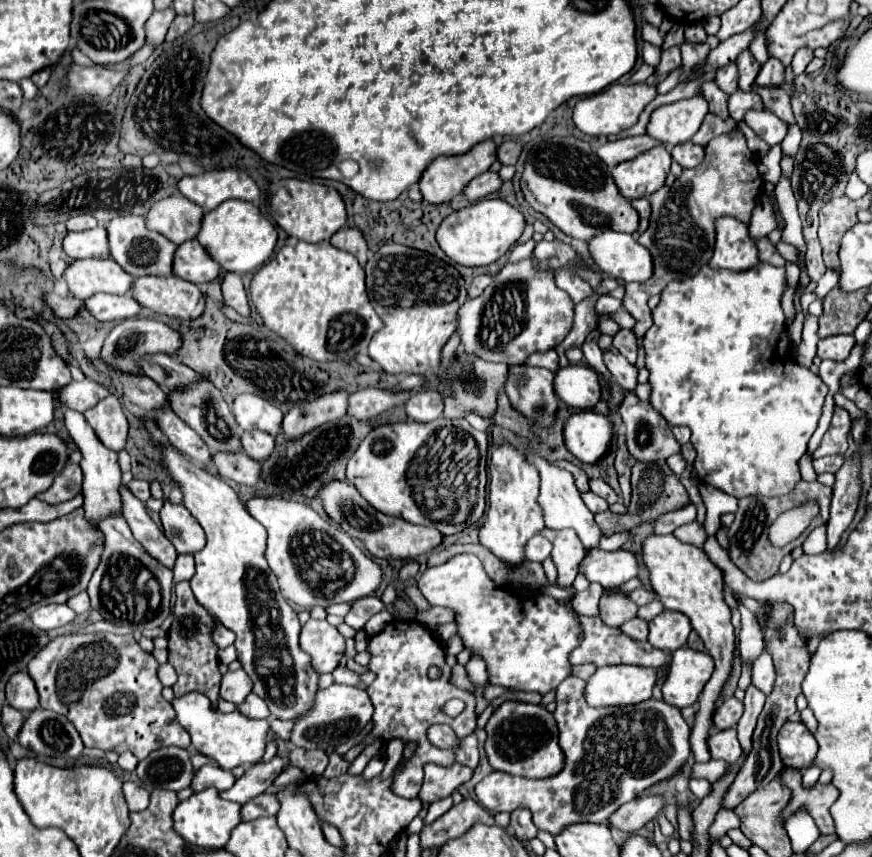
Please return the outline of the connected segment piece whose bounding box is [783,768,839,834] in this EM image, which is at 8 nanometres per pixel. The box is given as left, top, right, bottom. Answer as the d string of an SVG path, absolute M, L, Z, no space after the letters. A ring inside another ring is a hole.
M791 768L783 770L783 780L785 780L785 786L793 790L789 806L783 810L783 820L789 816L789 812L795 812L797 808L805 806L807 812L813 816L821 834L833 834L835 828L833 828L833 818L829 814L829 808L839 796L837 788L833 788L833 784L827 784L827 786L815 784L813 790L807 790L801 782L801 772L797 770L793 772Z

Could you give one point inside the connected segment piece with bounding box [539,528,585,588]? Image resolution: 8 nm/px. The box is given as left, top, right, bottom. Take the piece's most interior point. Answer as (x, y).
(567, 551)

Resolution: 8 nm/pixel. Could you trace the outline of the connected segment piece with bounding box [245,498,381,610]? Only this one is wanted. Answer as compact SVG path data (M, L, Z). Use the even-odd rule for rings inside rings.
M251 498L245 502L245 508L267 528L269 538L265 558L281 584L283 596L293 604L307 610L313 606L327 608L337 602L351 604L377 592L381 566L357 548L345 530L323 520L311 506L283 498ZM335 550L343 550L343 560Z

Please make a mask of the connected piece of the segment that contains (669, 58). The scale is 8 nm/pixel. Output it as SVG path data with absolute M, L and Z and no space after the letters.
M673 46L673 48L661 52L661 60L659 60L657 68L655 68L655 74L657 76L665 76L671 70L675 70L677 66L681 66L681 52L679 52L677 46Z

